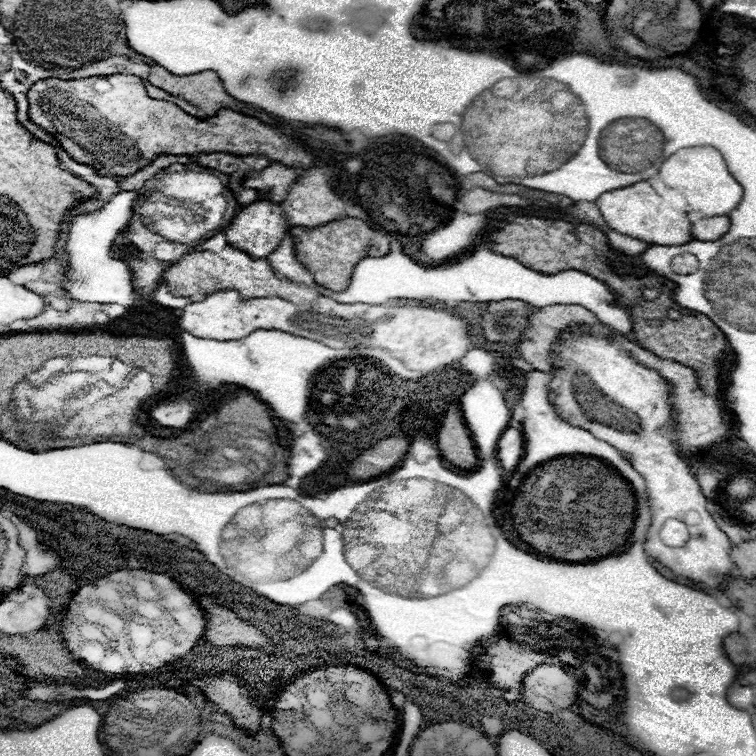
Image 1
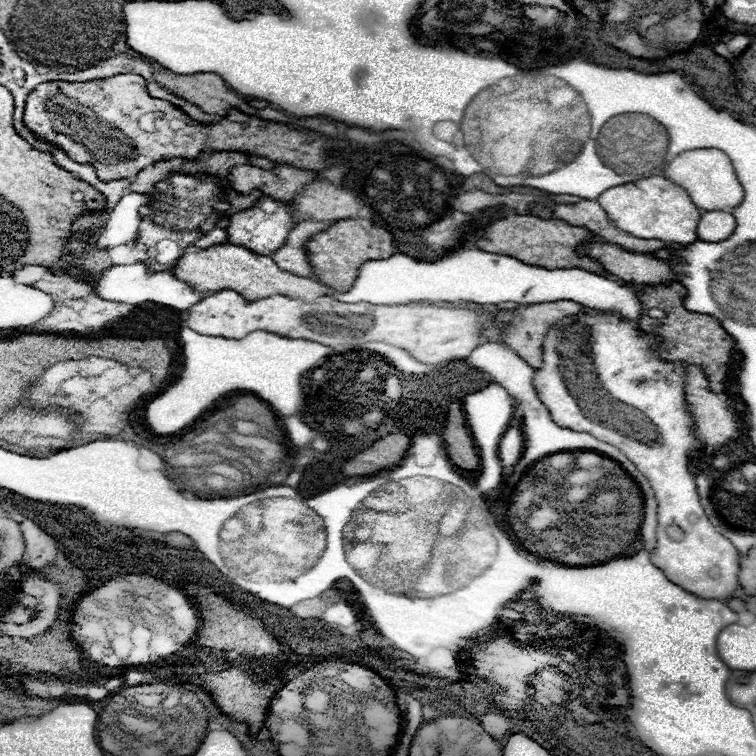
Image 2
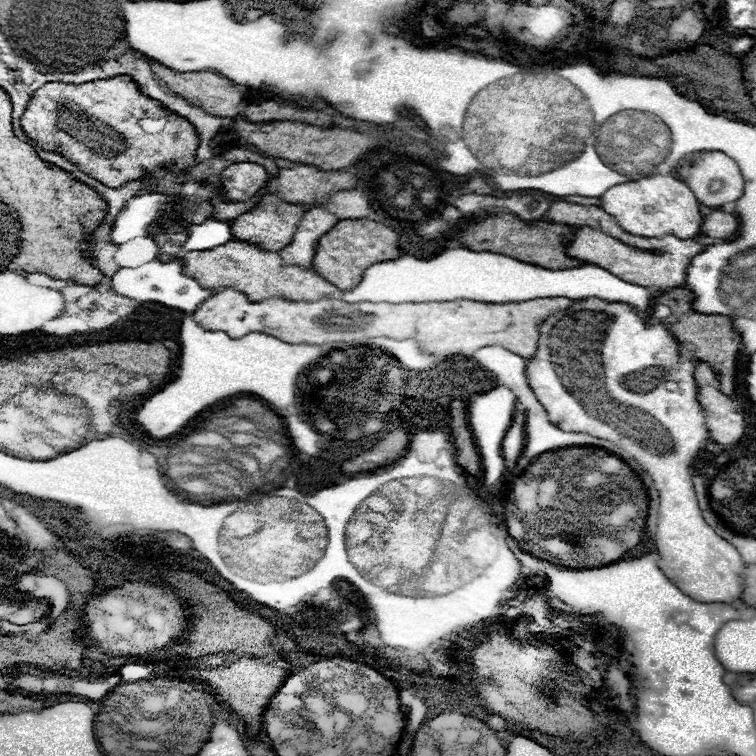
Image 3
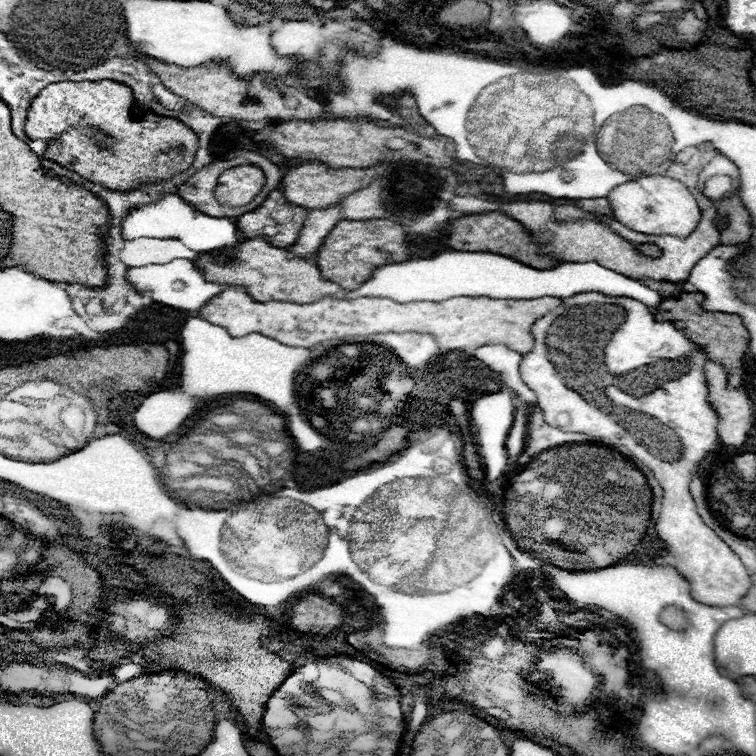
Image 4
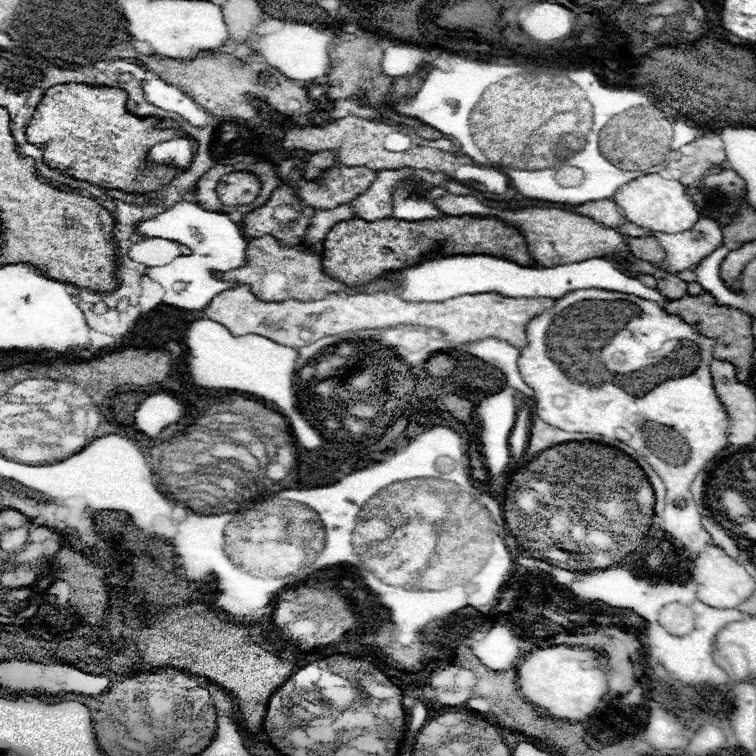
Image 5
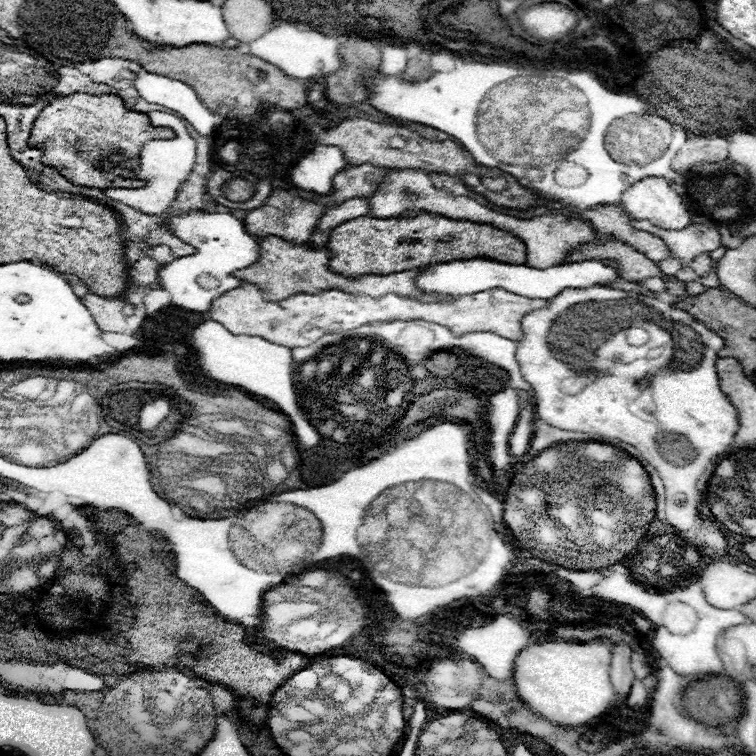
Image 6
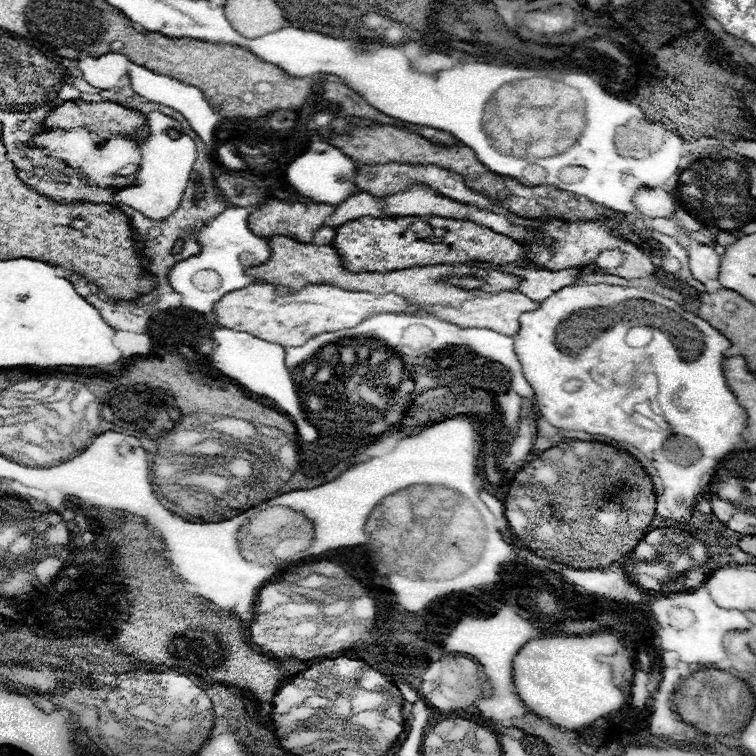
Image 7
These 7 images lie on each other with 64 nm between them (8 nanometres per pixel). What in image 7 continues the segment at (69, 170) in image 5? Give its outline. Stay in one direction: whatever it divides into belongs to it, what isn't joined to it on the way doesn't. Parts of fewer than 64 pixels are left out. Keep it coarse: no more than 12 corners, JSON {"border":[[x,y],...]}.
{"border":[[62,102],[44,128],[96,132],[96,142],[136,138],[146,116],[118,102]]}

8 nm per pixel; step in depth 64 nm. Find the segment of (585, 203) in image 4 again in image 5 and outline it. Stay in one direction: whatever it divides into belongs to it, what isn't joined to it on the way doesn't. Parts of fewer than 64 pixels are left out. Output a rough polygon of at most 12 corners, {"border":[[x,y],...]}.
{"border":[[612,200],[586,202],[574,212],[602,226],[624,220]]}

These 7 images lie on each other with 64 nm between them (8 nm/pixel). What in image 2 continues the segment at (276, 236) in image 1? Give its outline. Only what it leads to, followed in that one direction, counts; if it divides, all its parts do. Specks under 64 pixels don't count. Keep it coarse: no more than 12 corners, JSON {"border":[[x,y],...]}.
{"border":[[262,198],[228,220],[228,242],[270,256],[294,228],[284,202]]}

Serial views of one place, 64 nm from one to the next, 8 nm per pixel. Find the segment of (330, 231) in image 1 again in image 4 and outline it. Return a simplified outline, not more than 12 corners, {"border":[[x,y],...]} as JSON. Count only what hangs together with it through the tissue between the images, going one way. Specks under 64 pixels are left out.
{"border":[[340,220],[316,252],[324,278],[354,290],[404,262],[402,226]]}

